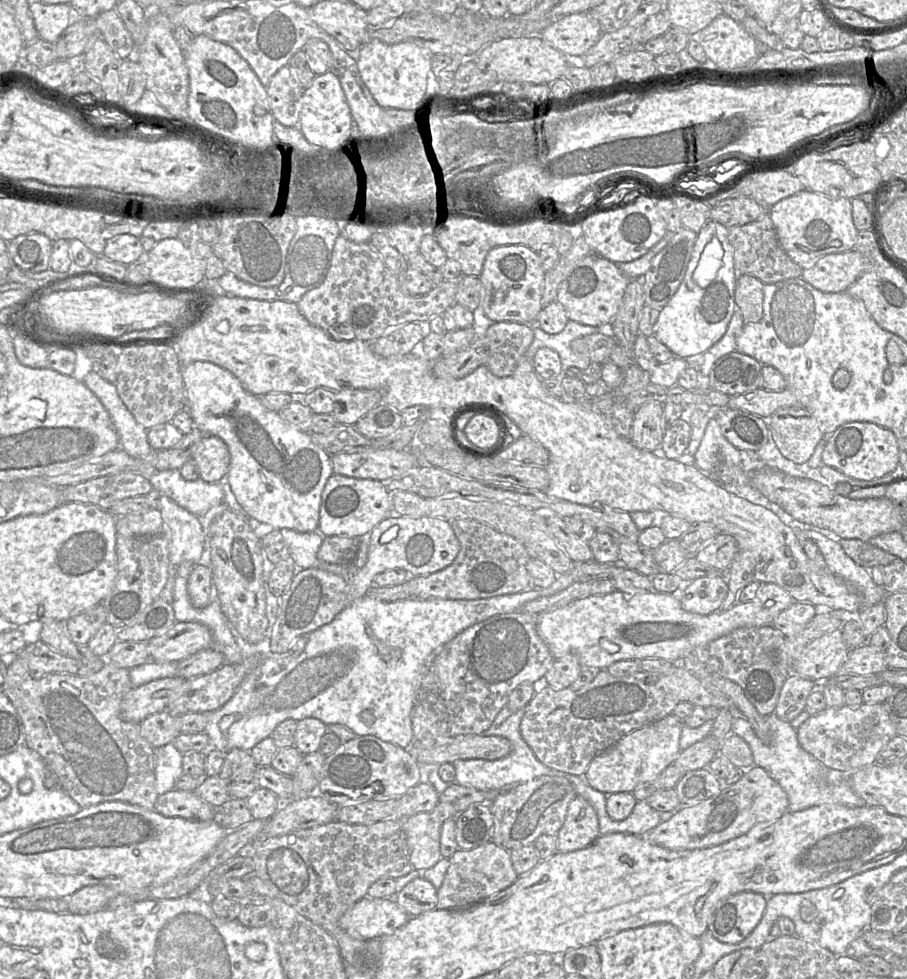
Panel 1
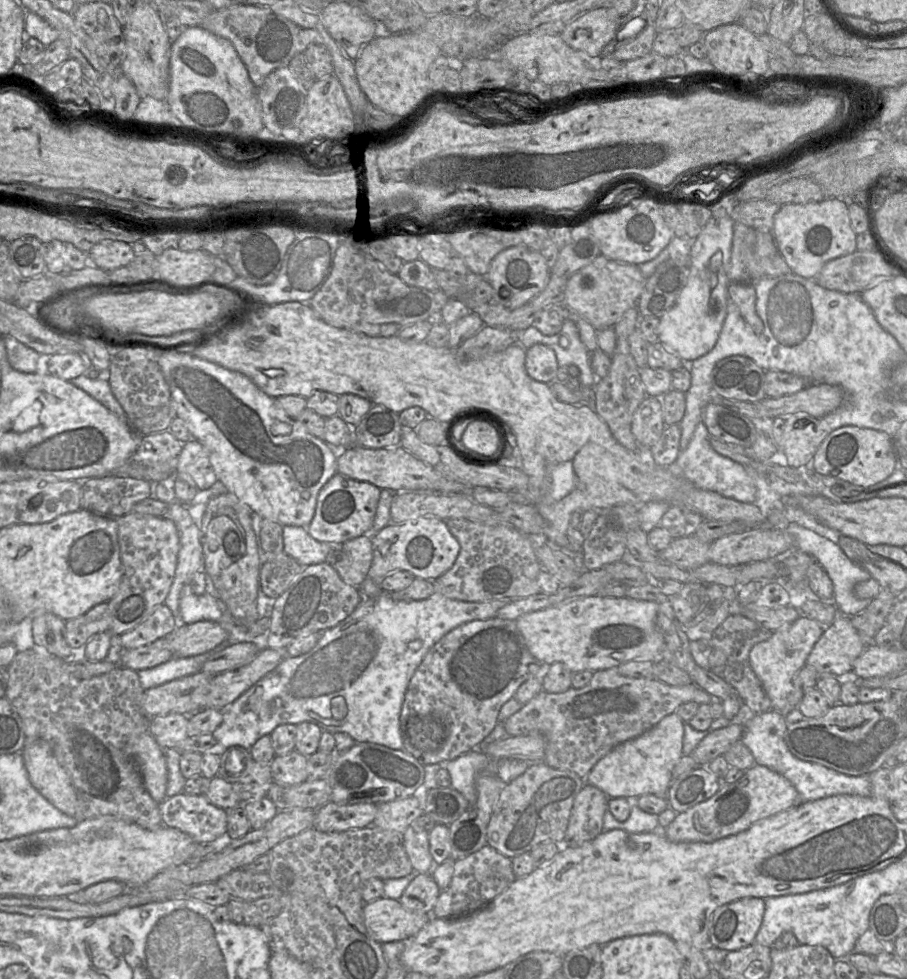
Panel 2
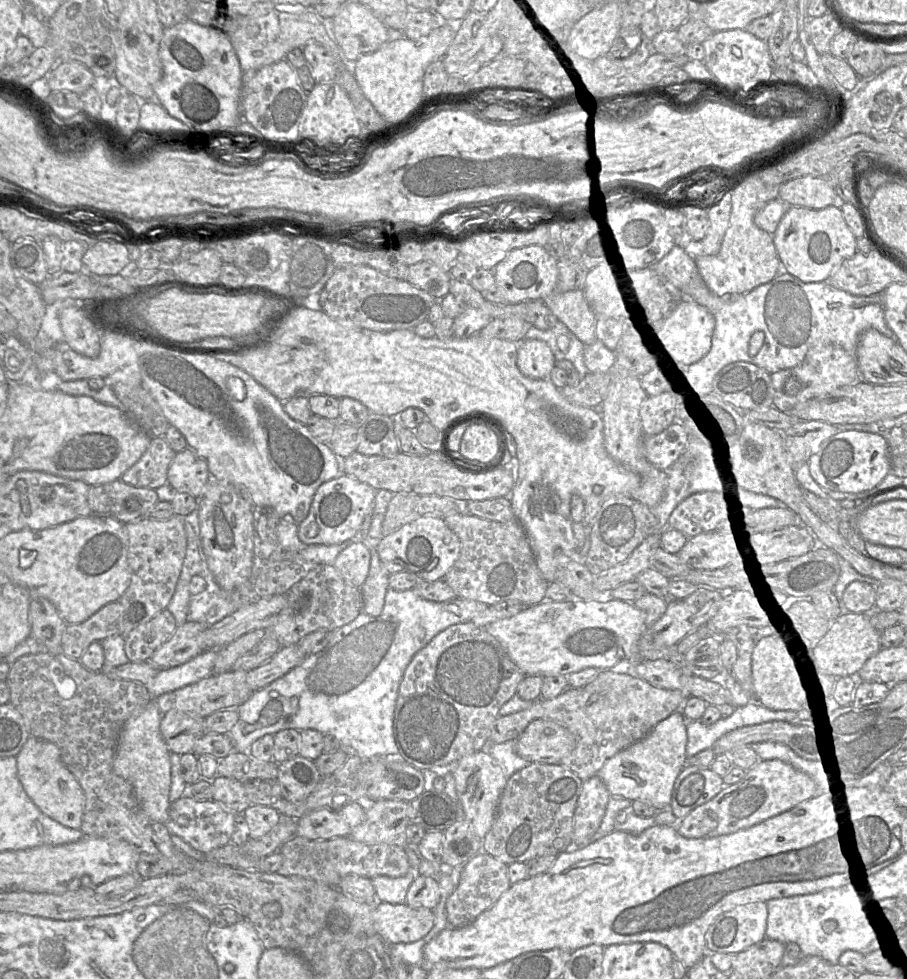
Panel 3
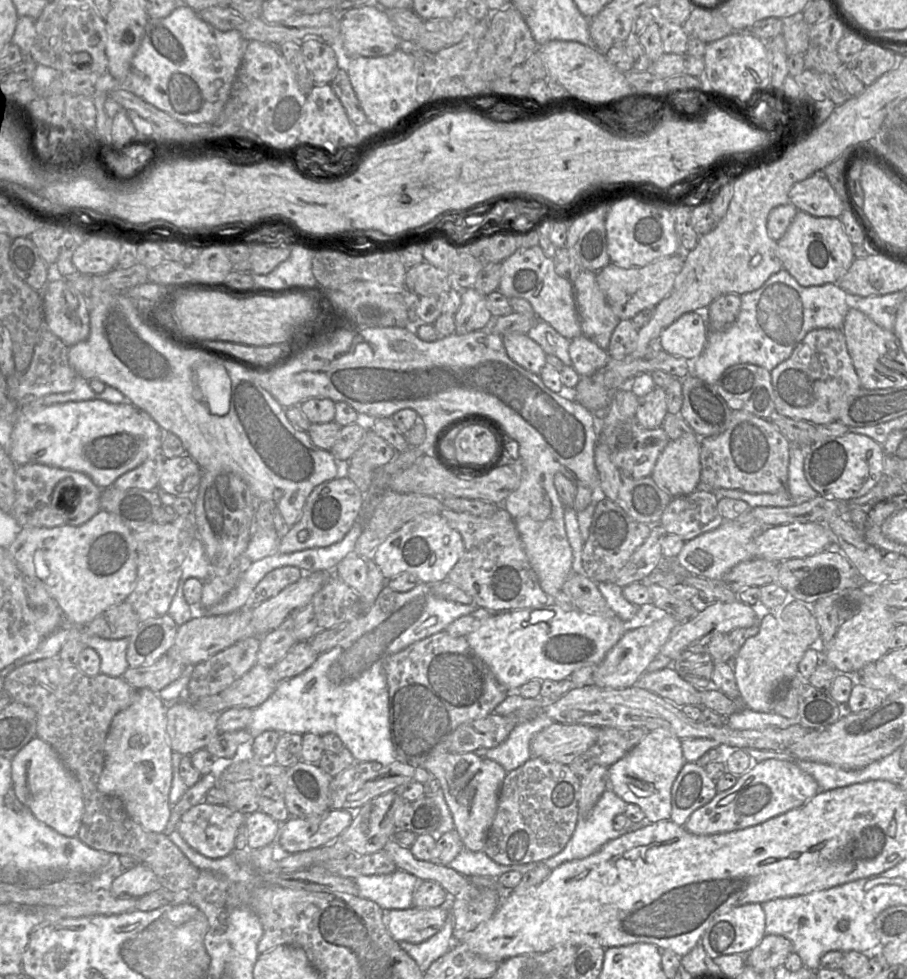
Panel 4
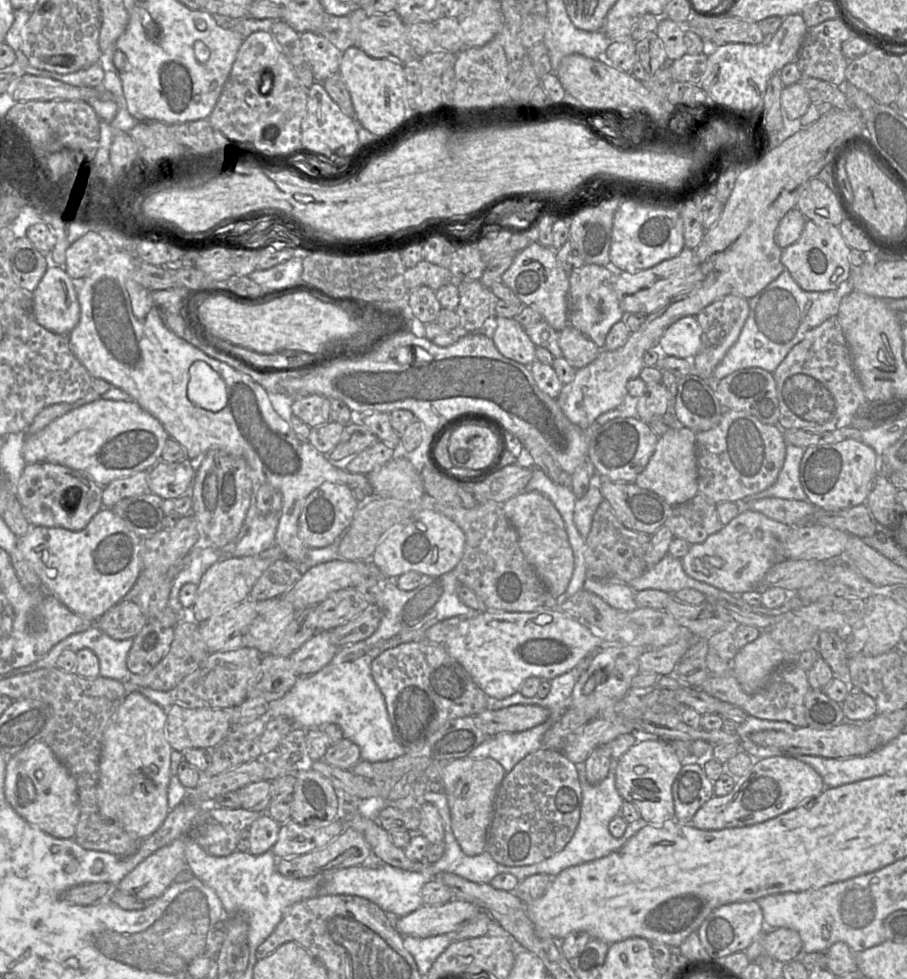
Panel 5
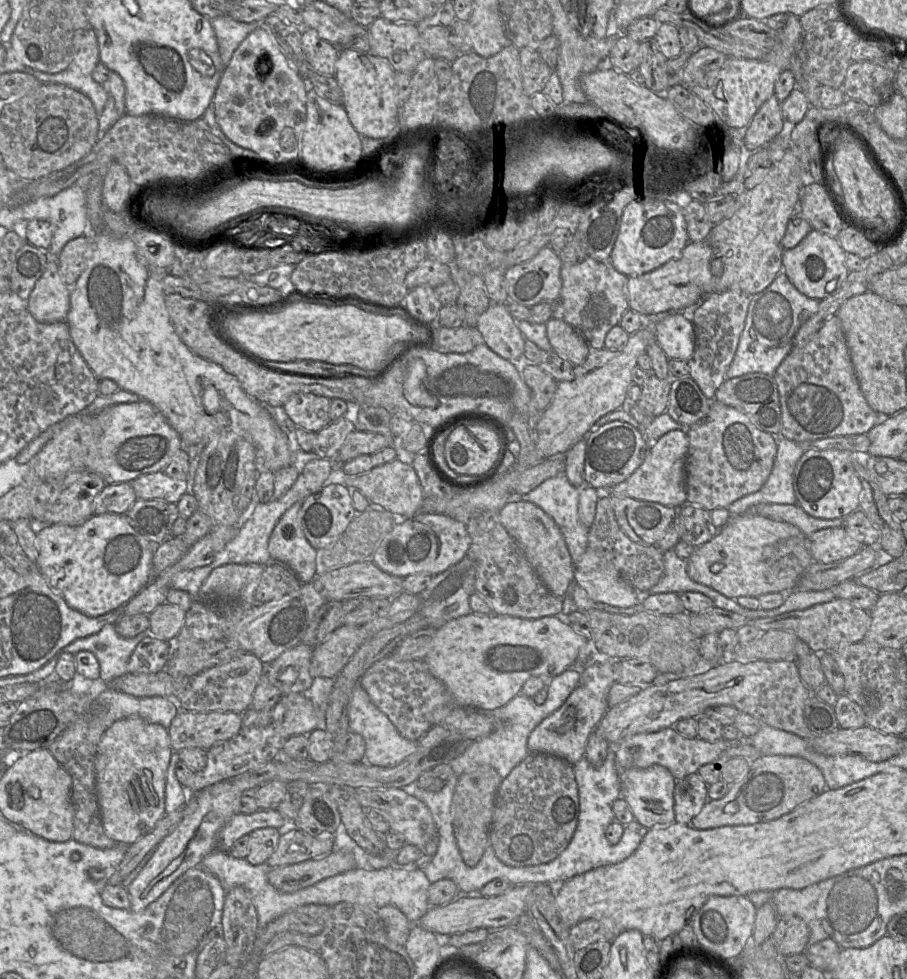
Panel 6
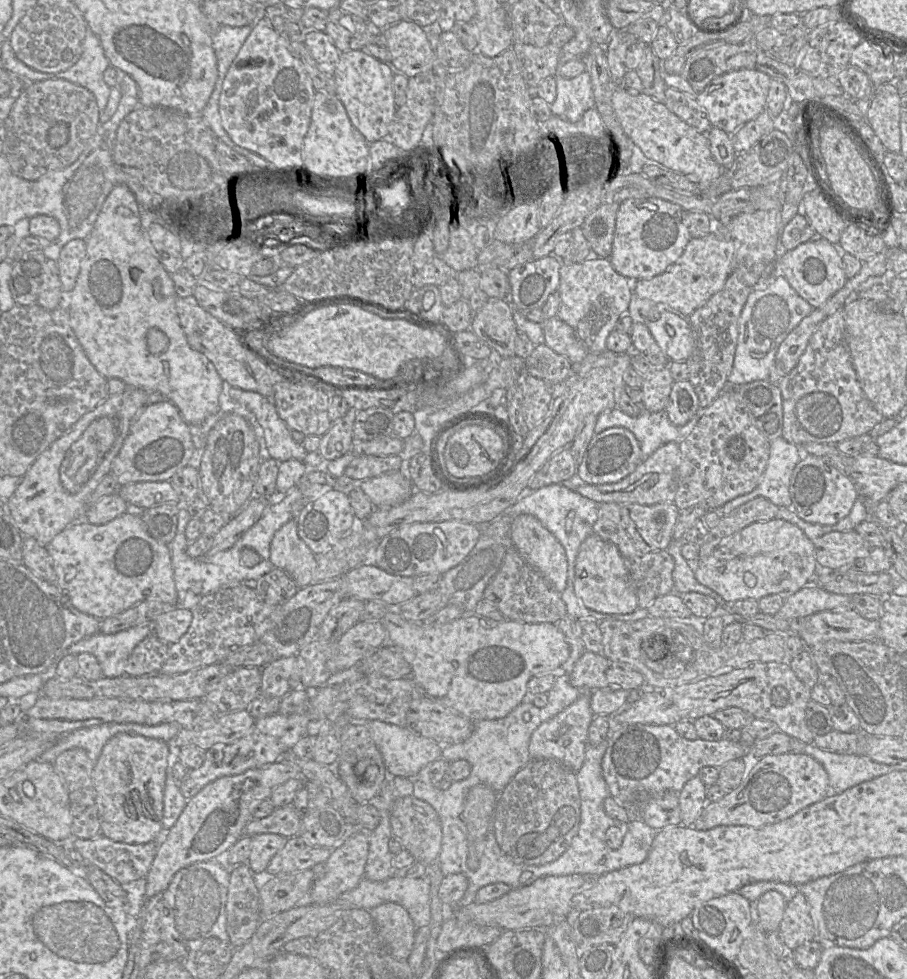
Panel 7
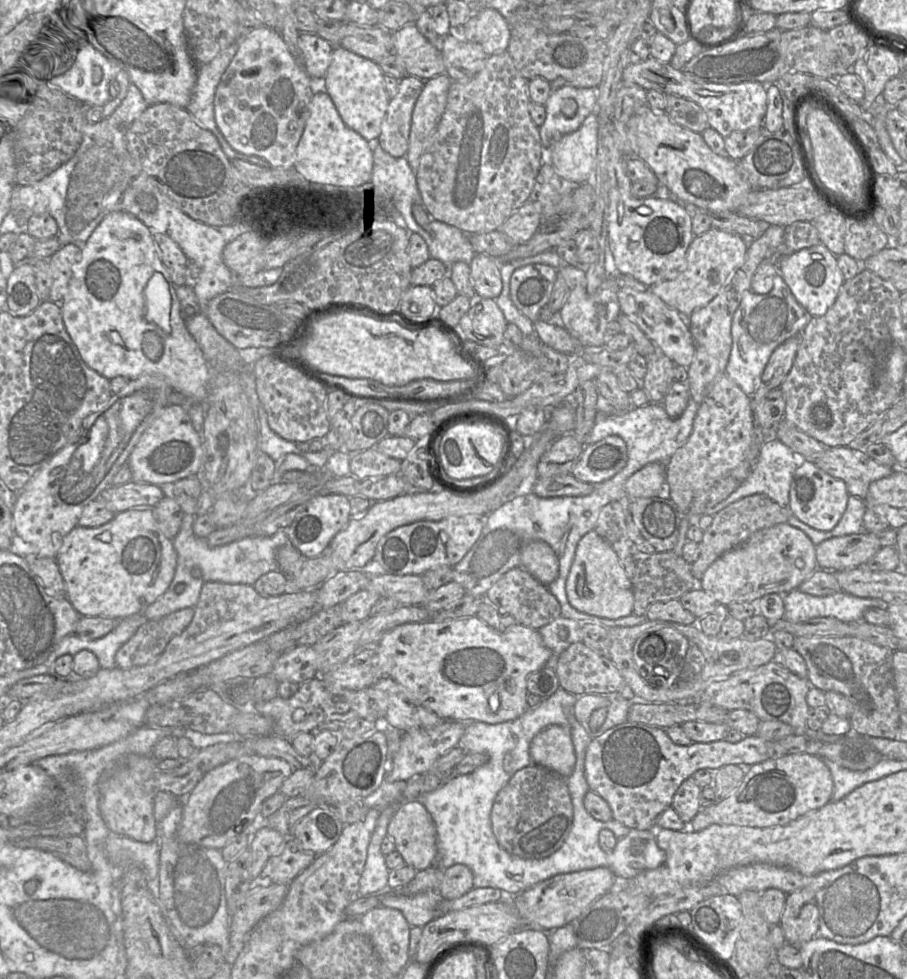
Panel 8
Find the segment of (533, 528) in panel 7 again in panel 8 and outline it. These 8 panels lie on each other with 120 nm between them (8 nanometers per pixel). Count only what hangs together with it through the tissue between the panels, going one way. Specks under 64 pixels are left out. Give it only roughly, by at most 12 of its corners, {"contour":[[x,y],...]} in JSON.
{"contour":[[544,541],[525,547],[521,566],[546,586],[559,575]]}

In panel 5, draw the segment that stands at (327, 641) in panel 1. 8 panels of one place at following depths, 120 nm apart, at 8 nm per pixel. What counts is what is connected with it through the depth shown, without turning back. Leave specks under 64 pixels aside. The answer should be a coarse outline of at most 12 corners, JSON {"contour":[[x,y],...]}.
{"contour":[[453,570],[411,591],[385,579],[378,629],[269,702],[266,718],[341,727],[362,760],[406,754],[372,661],[425,640],[459,599]]}

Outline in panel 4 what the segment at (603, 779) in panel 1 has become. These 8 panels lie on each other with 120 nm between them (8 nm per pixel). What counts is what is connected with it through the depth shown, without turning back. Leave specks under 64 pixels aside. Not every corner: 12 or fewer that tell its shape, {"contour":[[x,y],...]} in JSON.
{"contour":[[649,731],[609,766],[609,787],[669,820],[681,739]]}

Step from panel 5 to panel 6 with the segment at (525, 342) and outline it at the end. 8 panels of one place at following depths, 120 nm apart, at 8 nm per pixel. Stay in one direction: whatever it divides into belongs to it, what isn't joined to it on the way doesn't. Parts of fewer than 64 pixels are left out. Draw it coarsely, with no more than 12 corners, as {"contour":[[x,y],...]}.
{"contour":[[506,303],[475,328],[493,352],[520,365],[525,338]]}

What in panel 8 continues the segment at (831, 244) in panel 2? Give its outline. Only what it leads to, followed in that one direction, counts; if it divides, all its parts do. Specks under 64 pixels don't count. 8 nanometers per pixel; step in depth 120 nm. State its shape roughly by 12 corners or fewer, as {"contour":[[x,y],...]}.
{"contour":[[821,242],[778,264],[811,317],[834,304],[844,278]]}

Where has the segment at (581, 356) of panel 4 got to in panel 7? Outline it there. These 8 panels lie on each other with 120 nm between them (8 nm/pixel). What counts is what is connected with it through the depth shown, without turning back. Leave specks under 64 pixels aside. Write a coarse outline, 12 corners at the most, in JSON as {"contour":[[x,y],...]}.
{"contour":[[558,317],[542,325],[544,343],[579,364],[587,349]]}

